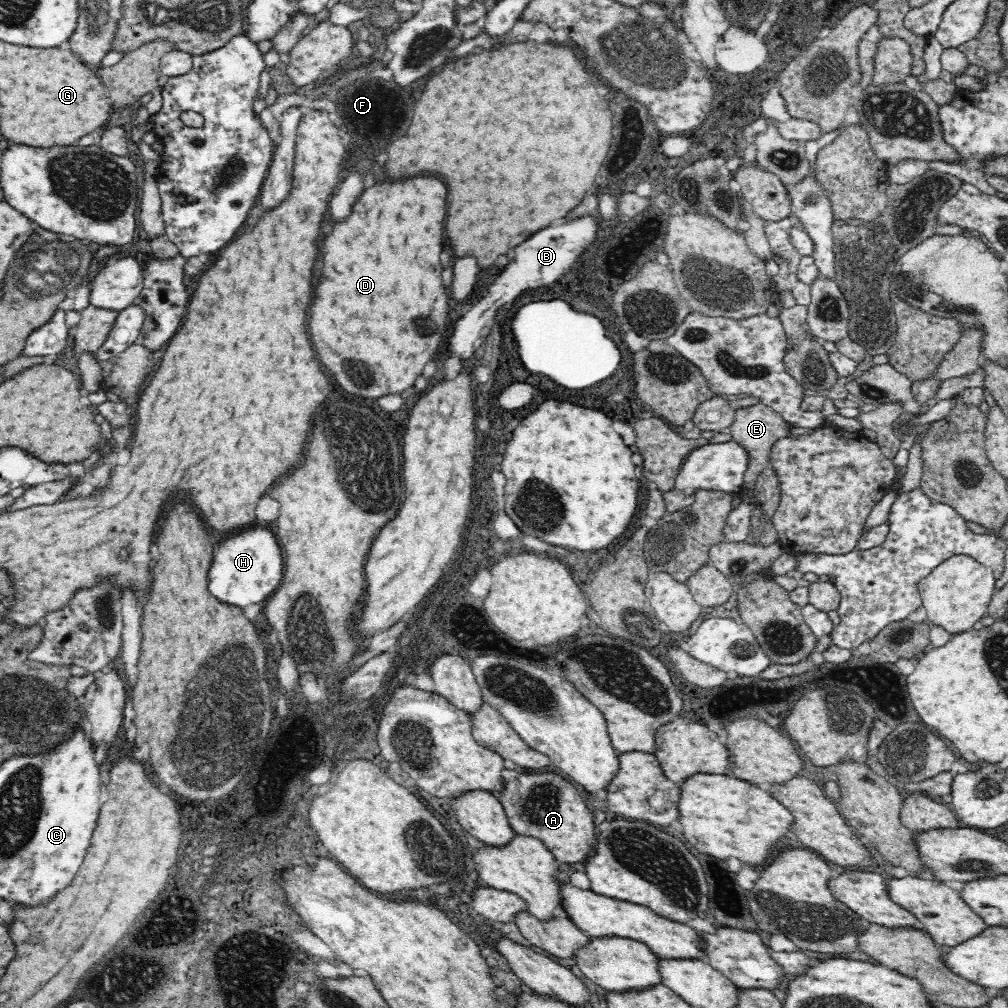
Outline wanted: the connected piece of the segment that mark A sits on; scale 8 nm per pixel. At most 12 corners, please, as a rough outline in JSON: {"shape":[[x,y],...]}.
{"shape":[[526,771],[498,795],[520,836],[566,864],[596,854],[584,795]]}

